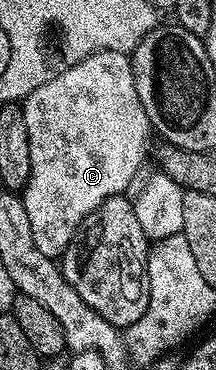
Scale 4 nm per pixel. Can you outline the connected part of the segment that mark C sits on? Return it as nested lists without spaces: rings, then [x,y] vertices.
[[[97,51],[88,55],[83,61],[68,64],[64,69],[58,70],[47,85],[39,85],[35,93],[31,93],[23,100],[25,116],[27,117],[27,137],[31,141],[31,175],[23,192],[23,202],[27,209],[27,218],[31,220],[31,233],[35,237],[35,249],[43,253],[43,257],[57,261],[64,255],[69,243],[81,230],[81,223],[92,213],[103,201],[107,201],[116,195],[125,195],[128,187],[132,185],[141,162],[145,159],[145,150],[149,147],[149,135],[151,128],[149,118],[139,101],[139,93],[135,93],[135,77],[133,76],[133,60],[129,55],[118,51]]]

